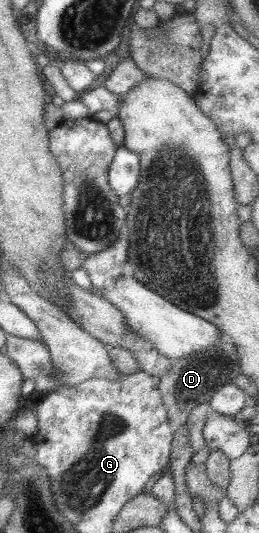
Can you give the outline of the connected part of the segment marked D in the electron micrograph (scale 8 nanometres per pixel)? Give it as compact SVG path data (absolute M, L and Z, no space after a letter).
M215 340L207 349L194 351L181 359L170 360L169 369L158 379L157 384L170 424L175 428L183 426L192 407L207 402L218 387L229 384L239 374L235 346L219 340Z

